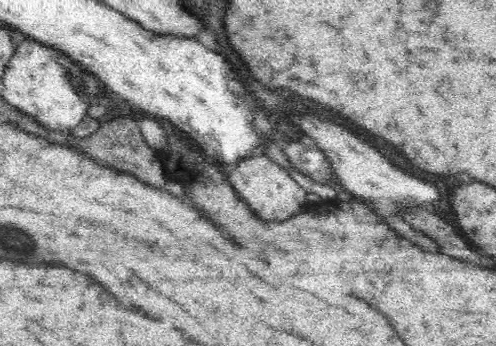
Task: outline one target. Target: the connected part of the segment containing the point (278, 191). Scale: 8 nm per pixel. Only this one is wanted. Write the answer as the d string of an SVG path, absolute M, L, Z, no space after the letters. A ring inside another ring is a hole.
M258 153L252 157L240 159L227 170L228 182L234 187L236 195L252 207L254 215L265 221L283 221L307 206L307 193L292 176L272 161L267 155Z

